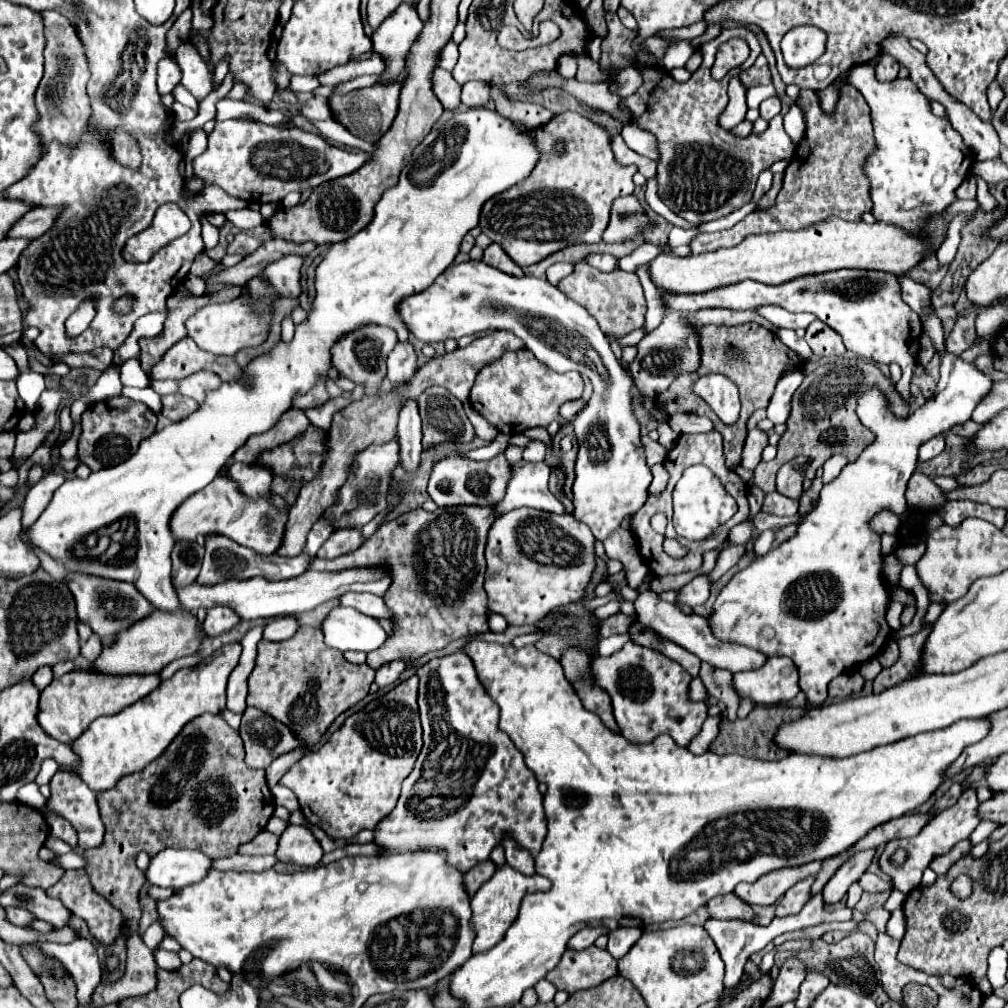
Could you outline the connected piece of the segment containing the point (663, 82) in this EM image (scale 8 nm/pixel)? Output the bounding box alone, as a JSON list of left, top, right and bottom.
[623,28,793,222]

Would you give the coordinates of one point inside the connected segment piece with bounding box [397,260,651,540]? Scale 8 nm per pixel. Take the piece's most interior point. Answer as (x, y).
(612, 481)

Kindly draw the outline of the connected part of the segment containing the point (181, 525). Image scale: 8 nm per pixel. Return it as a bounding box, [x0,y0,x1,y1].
[169,476,287,554]

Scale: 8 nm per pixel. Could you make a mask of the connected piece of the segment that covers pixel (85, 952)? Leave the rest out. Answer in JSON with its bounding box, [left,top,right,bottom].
[37,938,101,1006]

